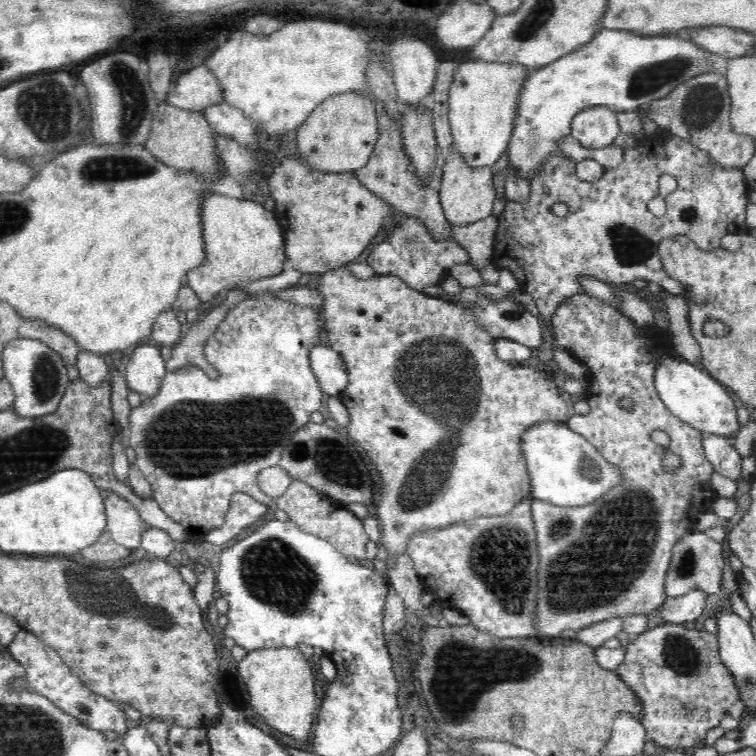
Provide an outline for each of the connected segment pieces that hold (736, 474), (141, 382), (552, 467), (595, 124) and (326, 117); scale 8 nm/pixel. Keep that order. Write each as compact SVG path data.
M703 434L703 449L715 472L738 481L741 478L742 455L733 447L731 439L717 434Z
M152 343L144 344L135 348L129 358L123 369L130 390L140 393L146 399L153 397L160 390L167 372L160 348L152 346Z
M541 420L528 427L521 434L521 453L527 465L531 497L555 506L586 506L621 481L621 473L566 422Z
M593 106L581 110L571 122L571 135L586 148L604 148L612 145L621 133L617 113L608 106Z
M356 91L335 94L323 100L297 128L296 152L300 158L306 160L320 171L351 174L356 168L366 166L378 140L378 117L376 116L375 101L371 96Z

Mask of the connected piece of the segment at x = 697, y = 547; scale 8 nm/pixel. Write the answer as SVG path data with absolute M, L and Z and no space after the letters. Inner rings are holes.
M700 531L688 533L672 549L672 560L665 578L667 597L683 597L690 592L702 592L706 597L720 592L722 588L722 543L708 537Z

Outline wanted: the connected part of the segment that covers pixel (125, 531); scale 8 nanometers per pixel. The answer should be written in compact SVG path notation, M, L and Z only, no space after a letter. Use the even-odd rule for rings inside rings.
M113 493L104 500L104 506L107 516L106 530L114 542L131 550L141 549L141 536L148 524L143 522L138 509Z

